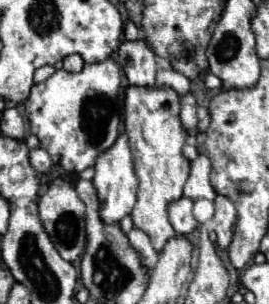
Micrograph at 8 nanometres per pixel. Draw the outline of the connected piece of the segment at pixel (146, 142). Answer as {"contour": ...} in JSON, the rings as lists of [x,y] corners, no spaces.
{"contour":[[[129,87],[125,93],[125,133],[129,137],[129,145],[131,145],[133,159],[135,159],[135,171],[137,171],[137,179],[139,179],[137,203],[131,211],[133,227],[147,233],[153,247],[161,253],[165,243],[177,235],[169,223],[167,205],[181,199],[183,185],[189,177],[189,161],[183,157],[183,145],[187,139],[187,131],[179,119],[179,95],[171,87],[153,87],[153,89]]]}

